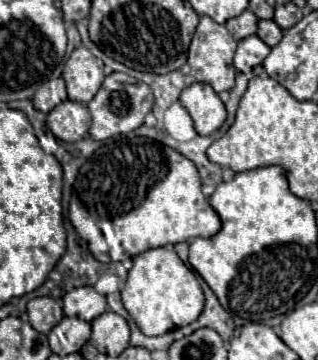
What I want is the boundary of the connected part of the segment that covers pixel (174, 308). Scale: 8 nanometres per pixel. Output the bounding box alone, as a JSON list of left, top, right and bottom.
[121,246,203,336]

